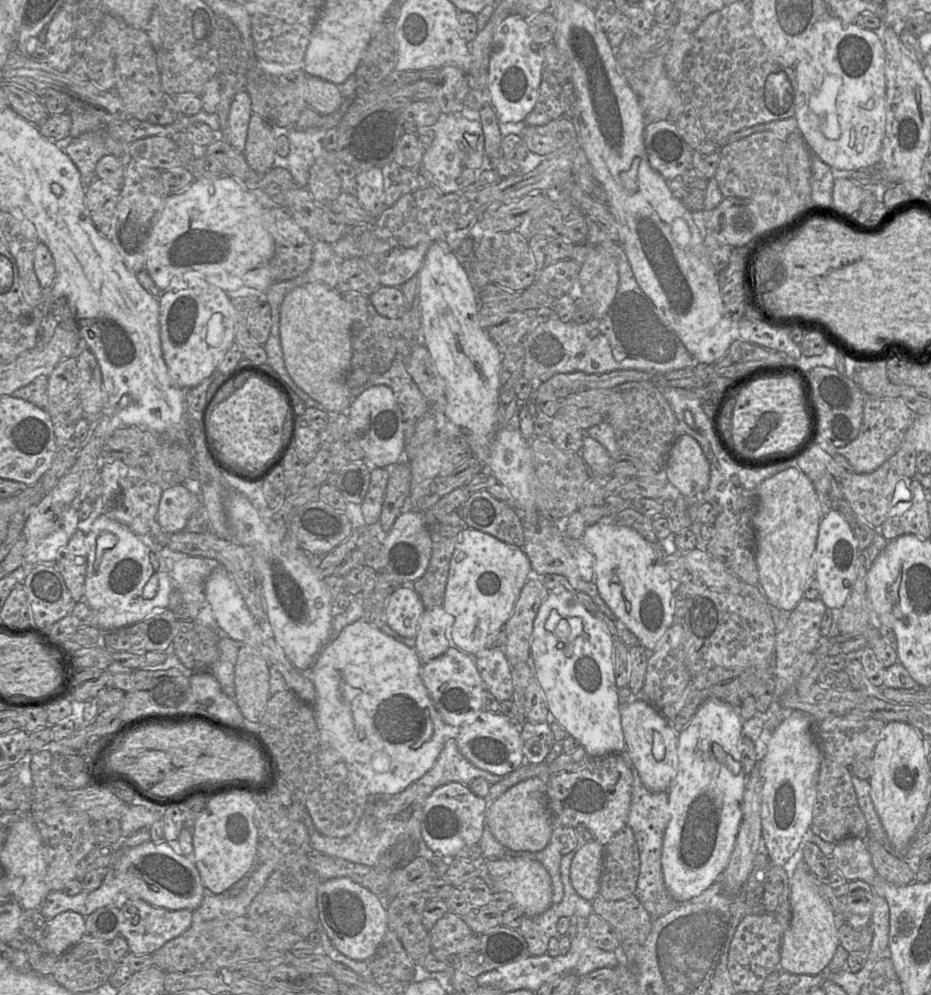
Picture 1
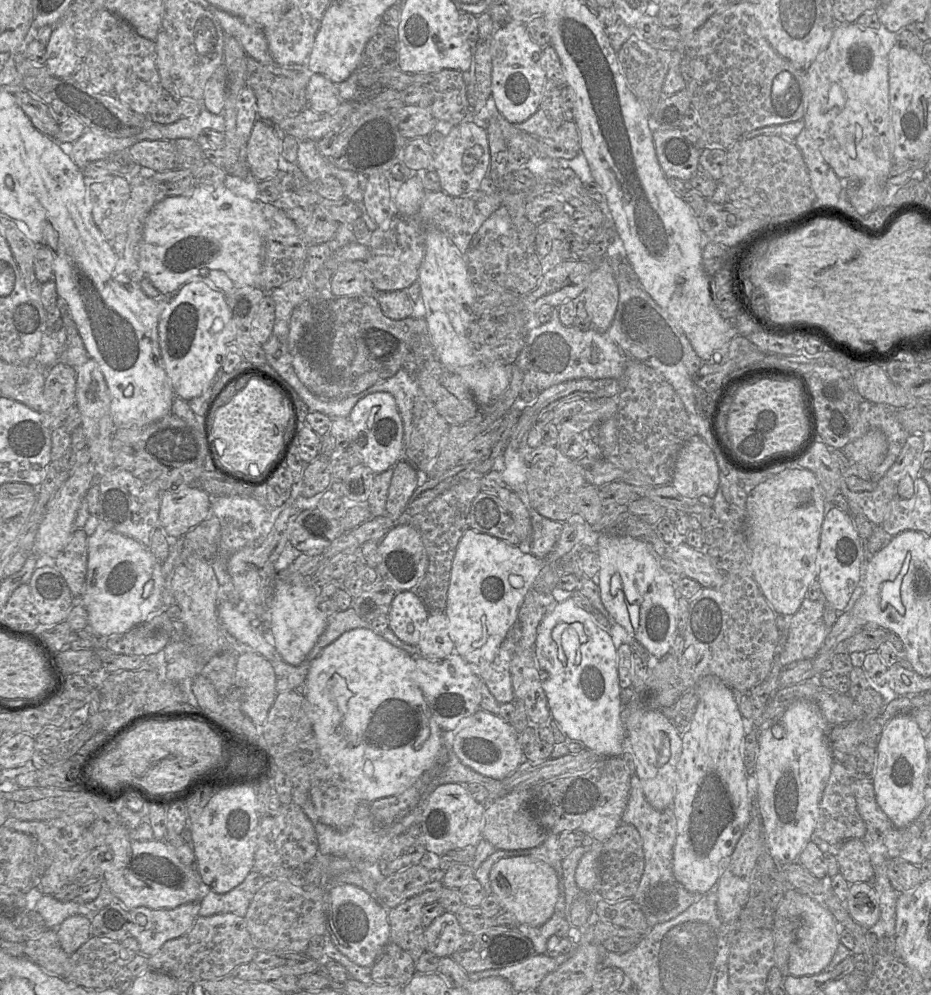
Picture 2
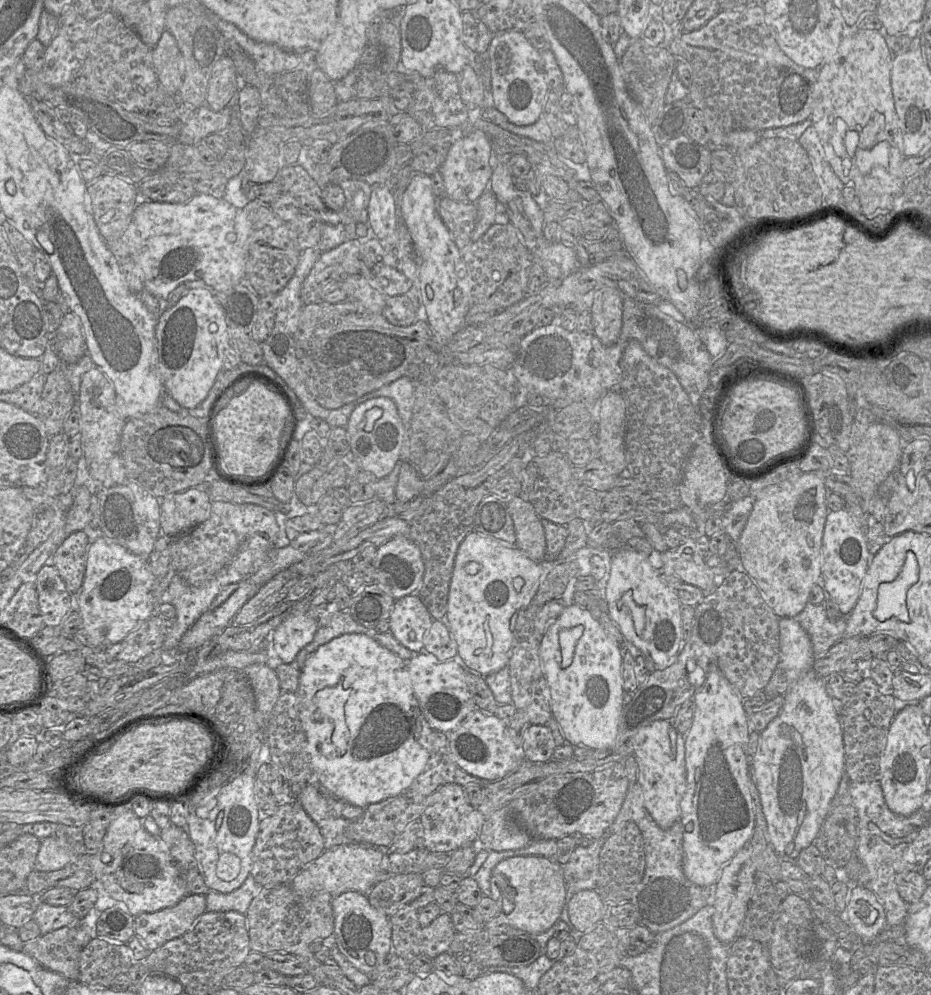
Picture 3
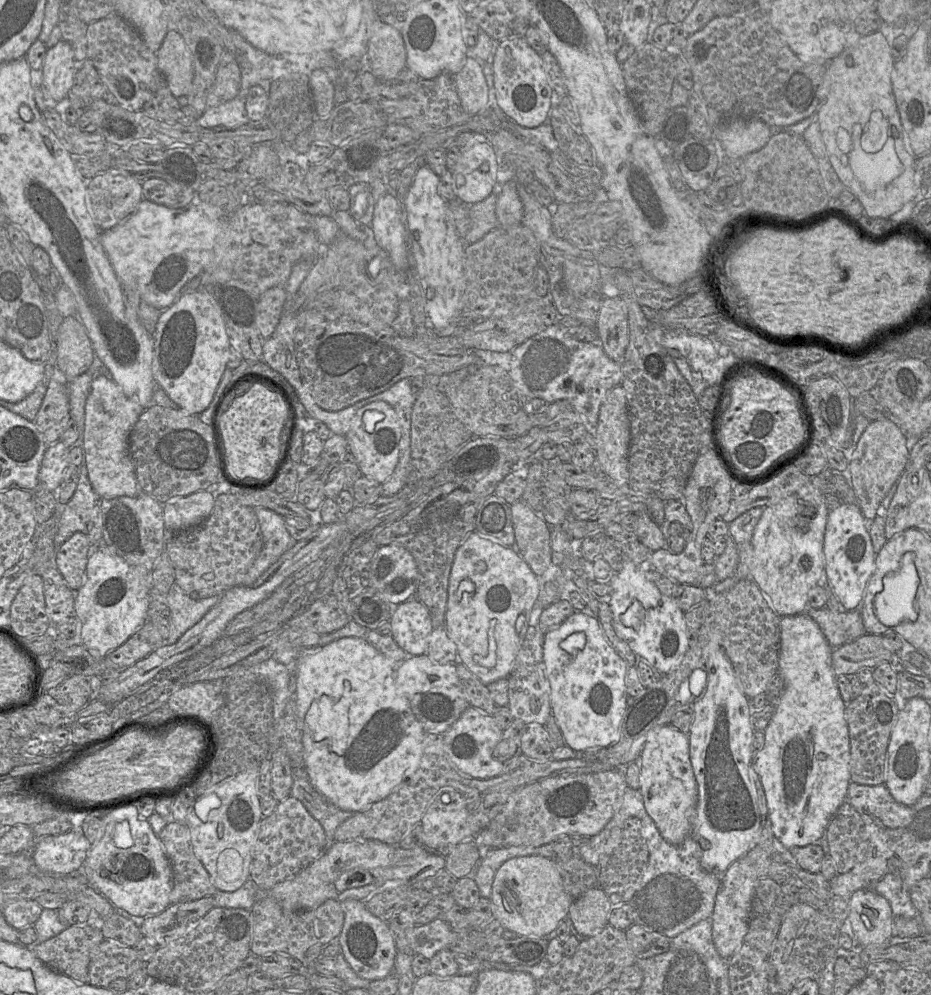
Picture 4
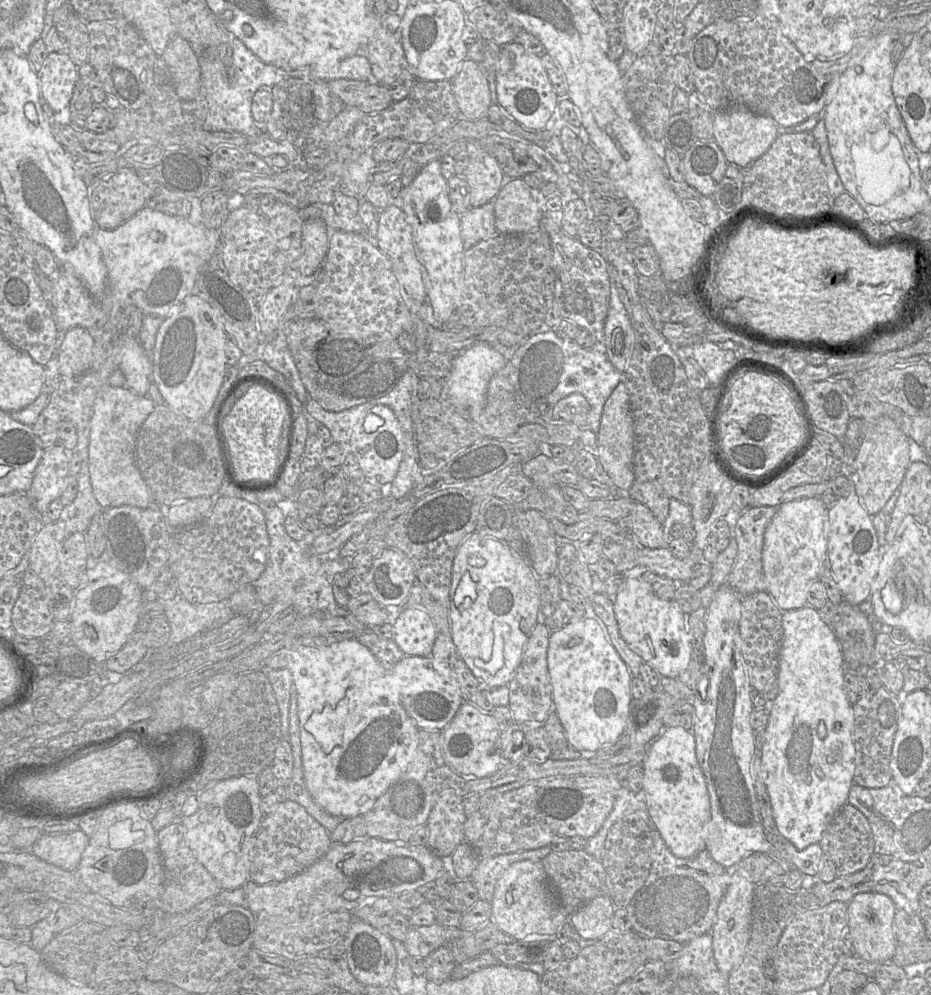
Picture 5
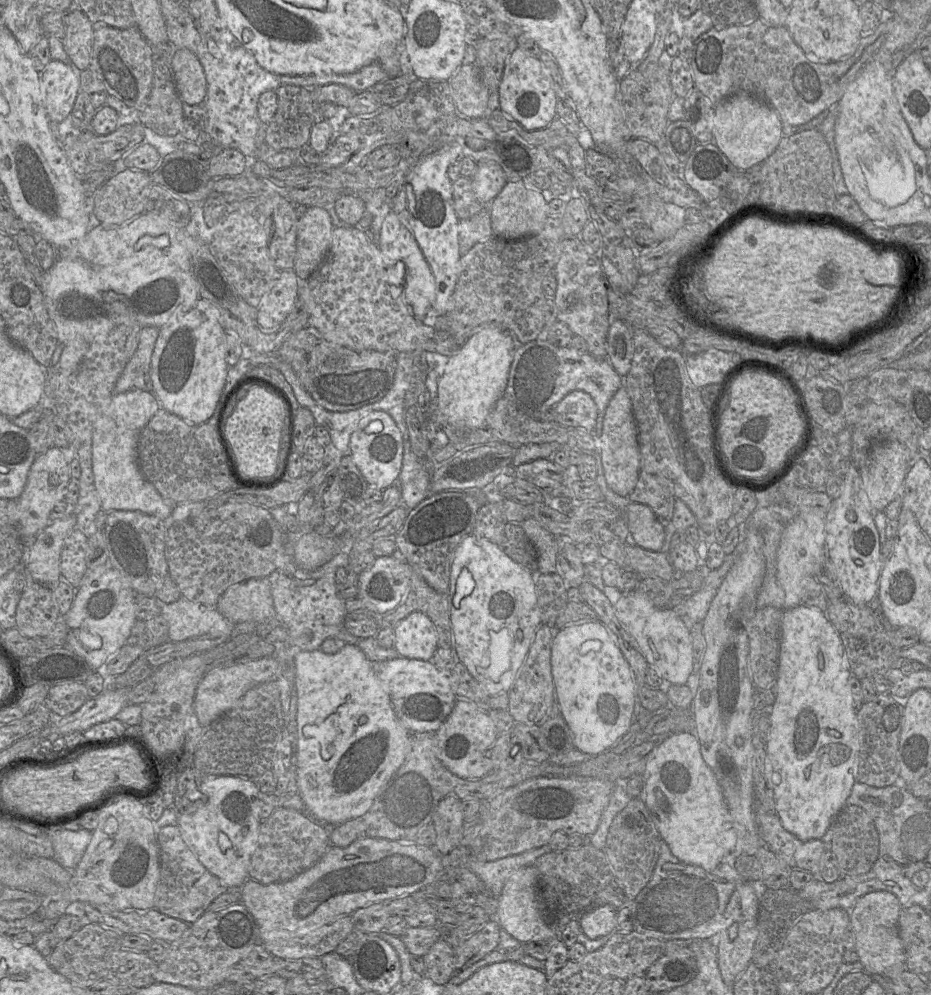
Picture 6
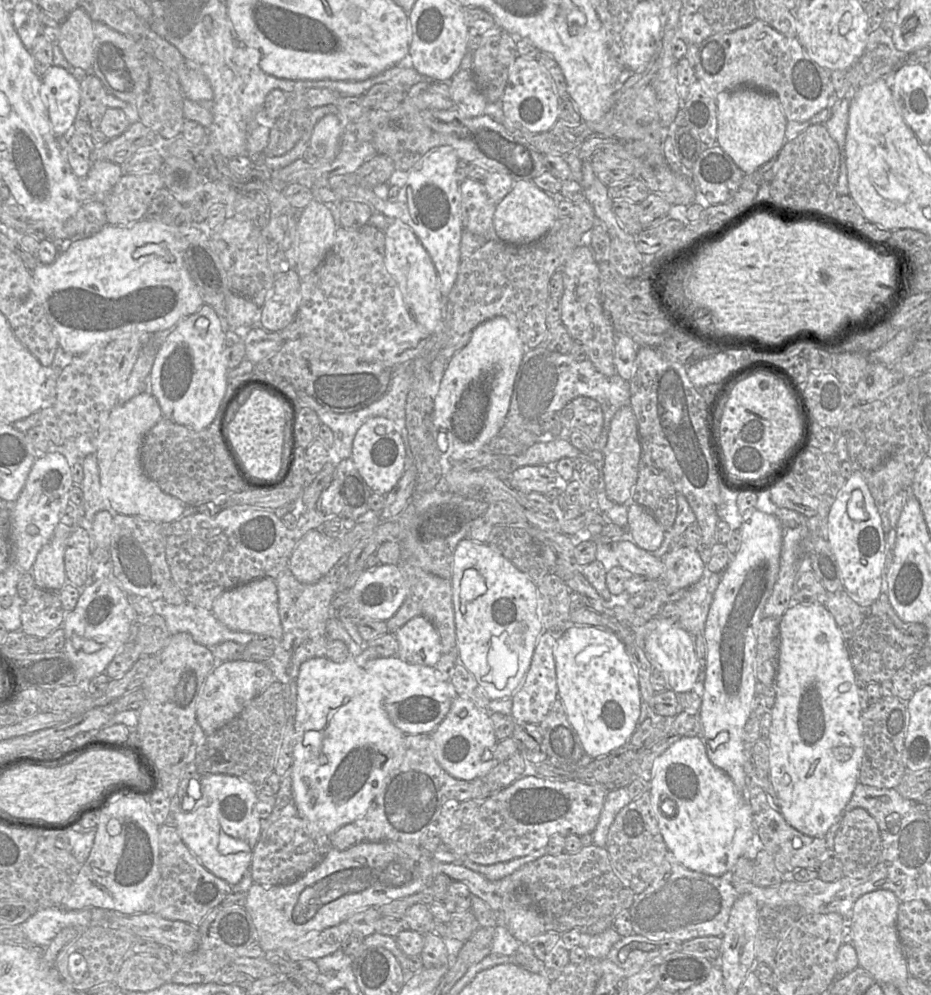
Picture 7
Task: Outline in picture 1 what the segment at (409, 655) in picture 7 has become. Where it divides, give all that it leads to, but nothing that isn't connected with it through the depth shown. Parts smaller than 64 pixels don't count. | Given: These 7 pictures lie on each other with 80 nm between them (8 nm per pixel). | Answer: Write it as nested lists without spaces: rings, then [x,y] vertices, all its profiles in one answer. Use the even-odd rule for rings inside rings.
[[[400,585],[389,595],[383,610],[392,630],[403,637],[415,638],[425,609],[411,585]]]

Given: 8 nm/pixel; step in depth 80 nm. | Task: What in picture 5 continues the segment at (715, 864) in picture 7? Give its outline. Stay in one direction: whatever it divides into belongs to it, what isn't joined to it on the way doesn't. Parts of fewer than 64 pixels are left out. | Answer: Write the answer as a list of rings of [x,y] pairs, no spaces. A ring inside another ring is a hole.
[[[682,727],[664,728],[647,747],[642,763],[642,795],[650,819],[668,849],[679,858],[691,858],[706,850],[710,803],[704,774],[695,754],[695,739],[690,730]]]

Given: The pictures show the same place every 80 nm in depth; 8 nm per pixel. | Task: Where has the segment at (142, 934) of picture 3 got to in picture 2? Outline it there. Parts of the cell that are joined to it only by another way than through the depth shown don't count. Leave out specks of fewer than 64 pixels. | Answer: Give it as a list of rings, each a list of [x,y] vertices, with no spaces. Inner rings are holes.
[[[200,901],[168,909],[136,907],[128,910],[129,936],[137,940],[140,953],[149,957],[165,942],[186,934],[198,918],[199,910]]]

